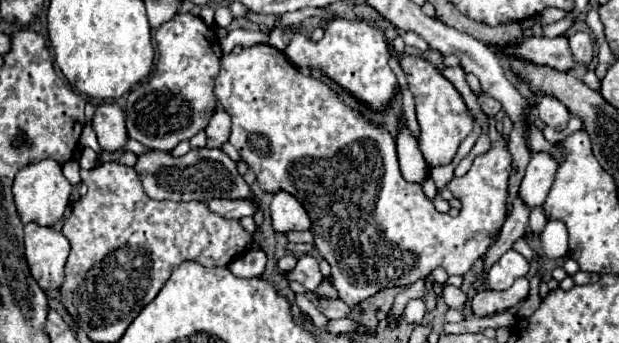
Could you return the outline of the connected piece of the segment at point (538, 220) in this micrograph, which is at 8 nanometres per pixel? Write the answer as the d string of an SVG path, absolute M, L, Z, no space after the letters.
M543 208L533 210L533 212L531 212L531 216L529 216L531 232L533 232L533 234L541 234L541 230L545 228L545 224L547 224L547 218L545 218L545 214L543 214Z

